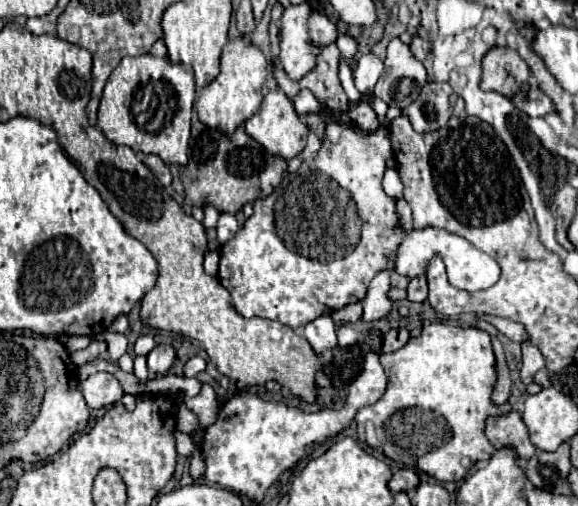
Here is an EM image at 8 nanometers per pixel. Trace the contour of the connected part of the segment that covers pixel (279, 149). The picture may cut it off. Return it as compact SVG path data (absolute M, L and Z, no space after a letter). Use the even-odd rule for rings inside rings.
M279 88L269 90L269 94L261 102L261 110L245 122L245 132L251 138L255 138L269 154L275 154L283 160L289 160L289 158L301 154L301 150L305 148L305 142L307 142L307 126L299 120L297 112L293 108L293 102Z

